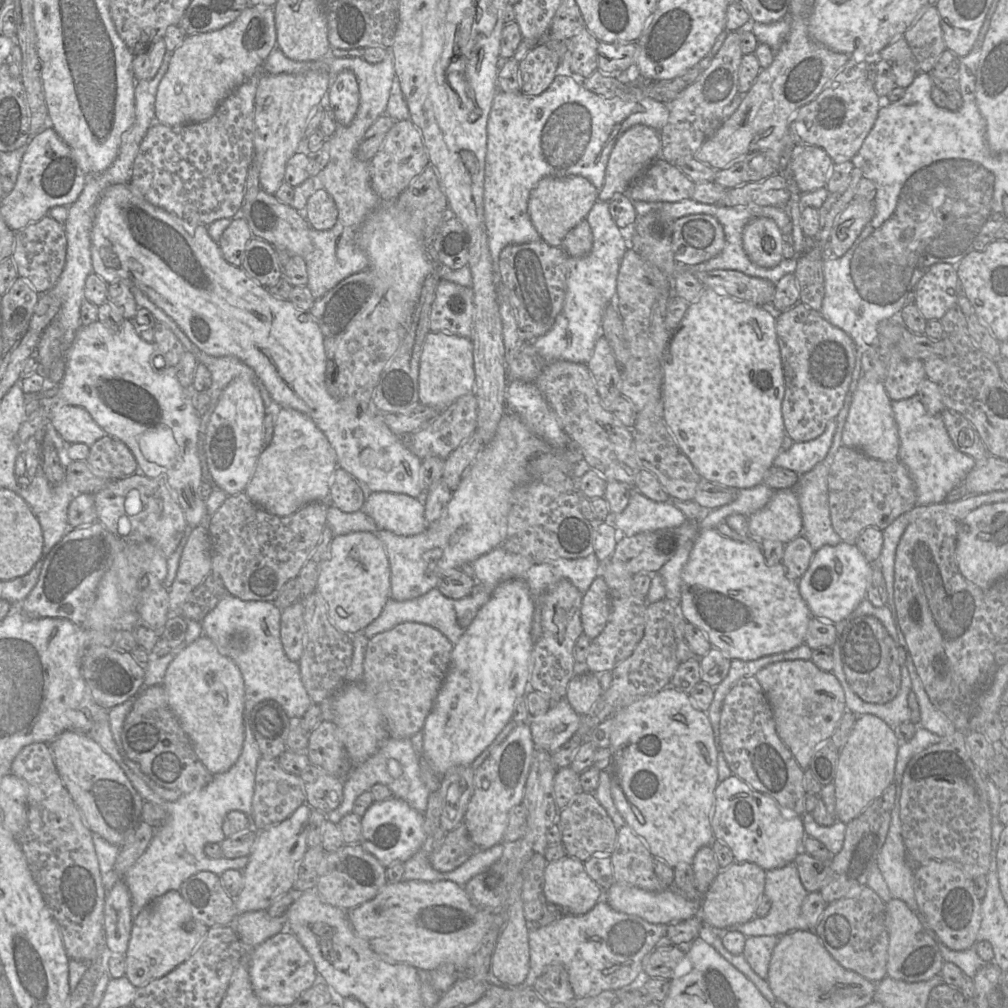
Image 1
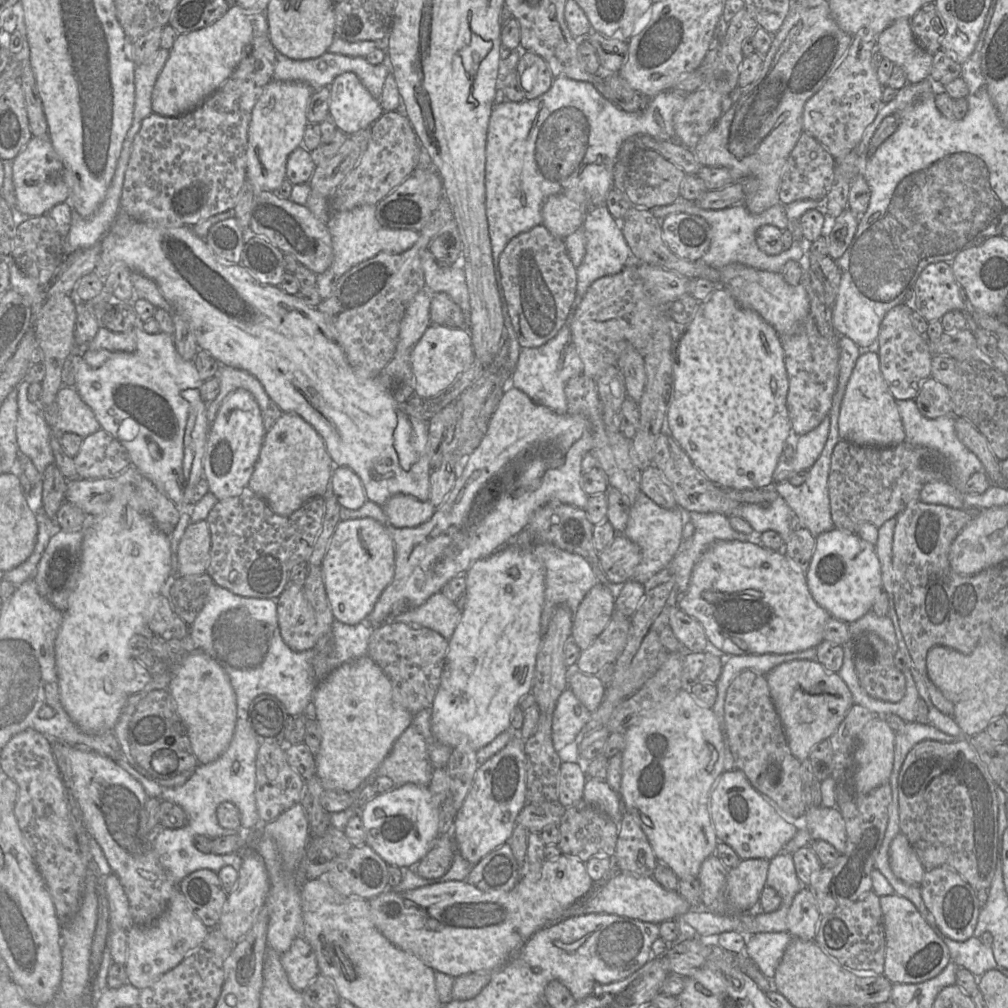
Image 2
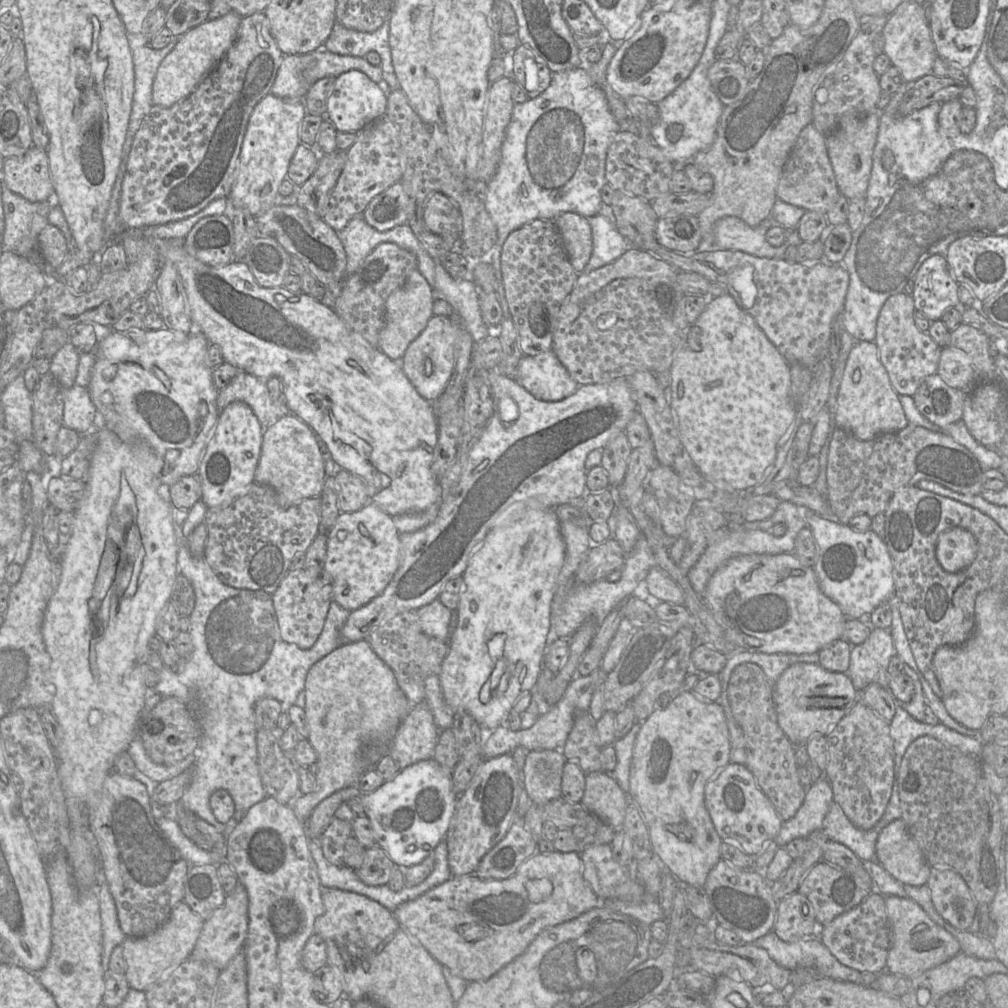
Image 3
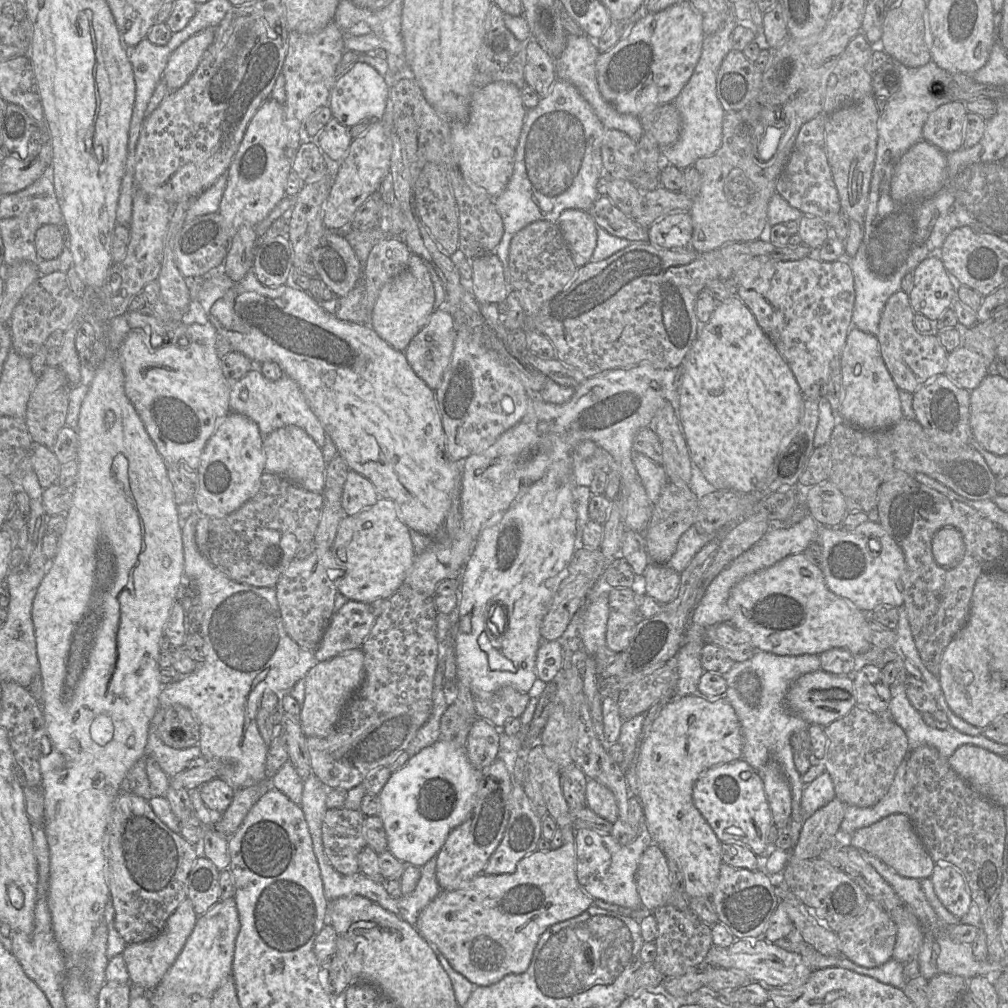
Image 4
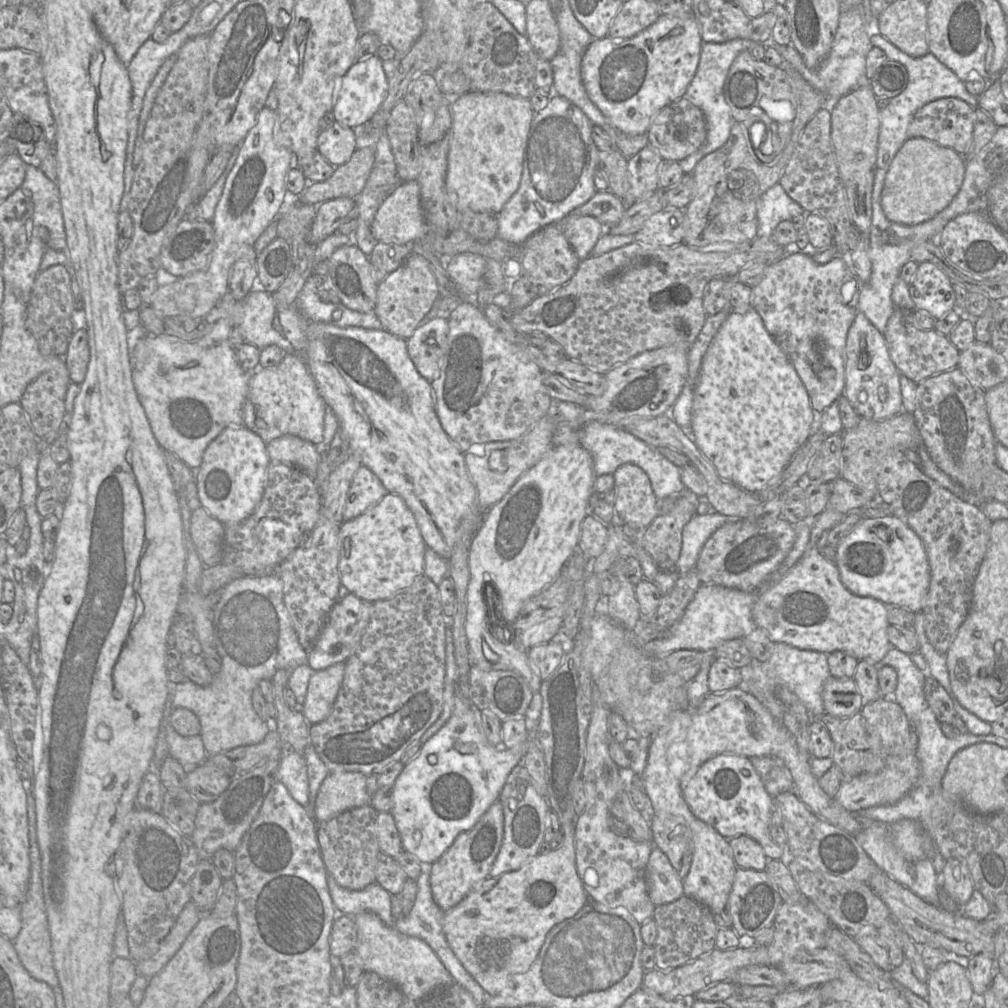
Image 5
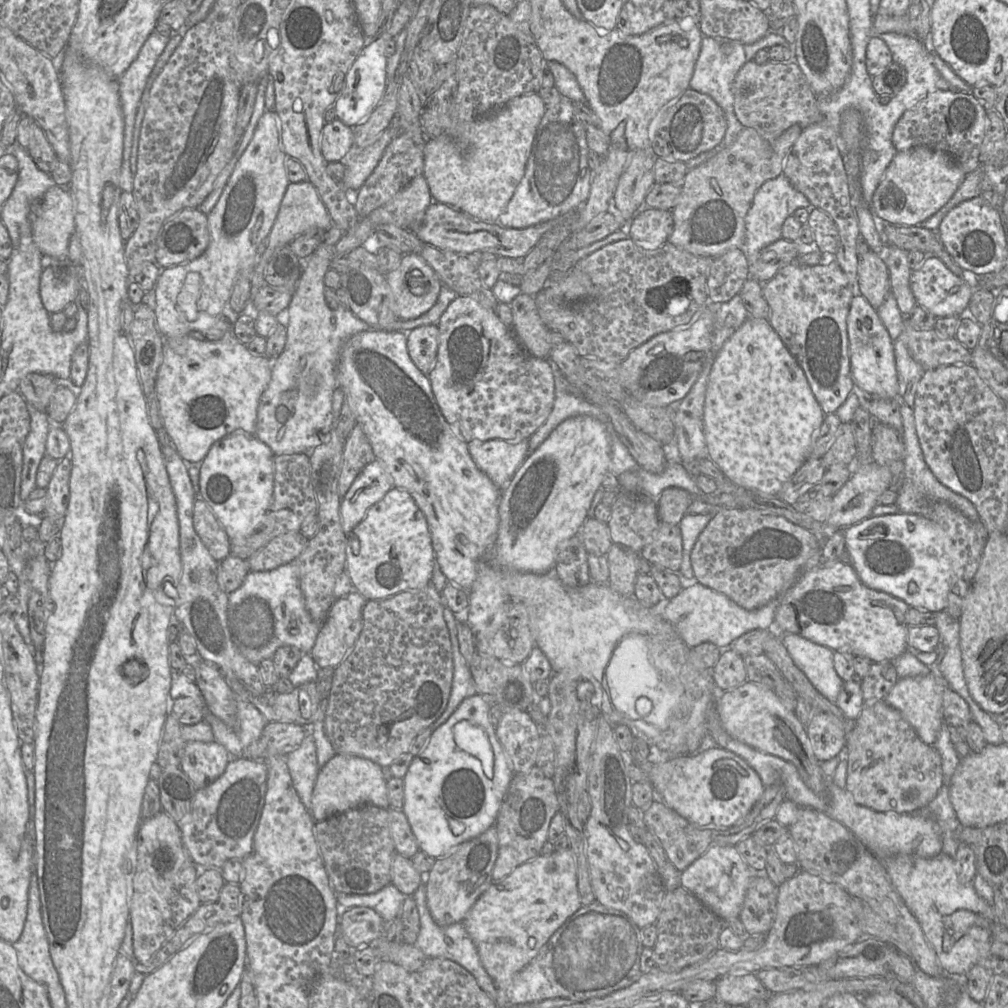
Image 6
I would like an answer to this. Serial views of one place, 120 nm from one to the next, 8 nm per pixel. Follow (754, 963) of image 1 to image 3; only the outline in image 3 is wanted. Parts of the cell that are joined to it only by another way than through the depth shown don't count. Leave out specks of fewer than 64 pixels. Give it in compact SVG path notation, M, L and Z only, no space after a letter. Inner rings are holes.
M774 931L757 938L752 942L767 951L769 956L780 966L794 970L798 967L809 967L815 969L821 977L830 977L840 981L850 981L862 985L869 985L873 982L879 973L858 971L840 963L829 949L821 943L818 938L806 938L794 941L781 940Z

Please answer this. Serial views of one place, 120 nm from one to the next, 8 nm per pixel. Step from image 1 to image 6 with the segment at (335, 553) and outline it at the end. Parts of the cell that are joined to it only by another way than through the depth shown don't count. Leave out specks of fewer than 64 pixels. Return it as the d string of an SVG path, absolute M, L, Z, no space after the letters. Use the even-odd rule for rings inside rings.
M392 487L346 535L346 571L366 600L383 599L431 582L435 551L423 511L411 494Z

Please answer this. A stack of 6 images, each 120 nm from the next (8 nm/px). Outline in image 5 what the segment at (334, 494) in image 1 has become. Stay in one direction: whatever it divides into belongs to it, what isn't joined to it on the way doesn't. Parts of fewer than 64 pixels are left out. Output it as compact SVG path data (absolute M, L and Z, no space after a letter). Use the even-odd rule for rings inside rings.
M362 465L356 471L346 496L344 520L351 520L361 515L387 492L378 476L368 467Z

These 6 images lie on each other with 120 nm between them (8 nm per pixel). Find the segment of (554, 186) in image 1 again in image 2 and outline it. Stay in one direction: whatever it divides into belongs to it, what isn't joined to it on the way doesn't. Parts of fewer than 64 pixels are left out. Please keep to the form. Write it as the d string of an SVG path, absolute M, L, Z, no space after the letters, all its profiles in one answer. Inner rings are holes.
M563 194L550 196L543 203L541 214L542 224L551 234L562 240L582 228L587 215L579 203Z

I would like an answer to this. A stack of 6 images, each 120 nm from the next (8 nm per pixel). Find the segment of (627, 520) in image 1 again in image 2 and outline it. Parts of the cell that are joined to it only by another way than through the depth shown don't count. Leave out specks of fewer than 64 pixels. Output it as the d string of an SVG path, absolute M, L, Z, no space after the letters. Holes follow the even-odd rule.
M640 492L630 507L628 522L622 535L634 542L641 550L641 561L631 580L645 584L653 575L667 568L683 541L683 525L689 520L678 508L664 509Z

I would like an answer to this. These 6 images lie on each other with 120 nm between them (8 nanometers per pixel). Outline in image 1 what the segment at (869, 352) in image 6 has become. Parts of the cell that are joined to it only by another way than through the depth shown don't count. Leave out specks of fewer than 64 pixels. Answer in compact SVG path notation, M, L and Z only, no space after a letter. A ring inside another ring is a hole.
M862 375L852 395L851 405L842 431L843 445L881 461L896 461L899 451L898 428L883 382Z

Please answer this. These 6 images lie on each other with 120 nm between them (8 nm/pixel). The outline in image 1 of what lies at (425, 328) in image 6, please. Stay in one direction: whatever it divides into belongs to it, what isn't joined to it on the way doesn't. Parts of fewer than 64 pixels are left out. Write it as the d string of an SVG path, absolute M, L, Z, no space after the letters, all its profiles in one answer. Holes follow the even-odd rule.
M432 332L426 336L419 366L419 402L446 409L461 396L473 393L475 368L472 340L447 332Z

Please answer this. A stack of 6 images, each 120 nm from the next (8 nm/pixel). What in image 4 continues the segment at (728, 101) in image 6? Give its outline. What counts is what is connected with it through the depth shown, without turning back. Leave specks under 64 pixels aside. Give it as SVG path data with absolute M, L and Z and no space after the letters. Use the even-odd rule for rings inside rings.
M730 8L723 26L717 32L704 36L701 56L694 72L673 101L682 118L682 130L675 144L661 148L661 157L669 165L684 170L698 159L714 155L722 145L722 123L726 112L718 99L716 79L723 59L732 51L731 34L736 25L737 20Z

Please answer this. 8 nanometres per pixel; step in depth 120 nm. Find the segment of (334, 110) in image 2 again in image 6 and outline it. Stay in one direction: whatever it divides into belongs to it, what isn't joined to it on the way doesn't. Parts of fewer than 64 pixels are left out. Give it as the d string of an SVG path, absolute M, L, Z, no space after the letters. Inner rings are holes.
M382 38L368 39L348 70L345 85L335 102L337 119L353 128L367 118L380 103L387 85L387 58Z

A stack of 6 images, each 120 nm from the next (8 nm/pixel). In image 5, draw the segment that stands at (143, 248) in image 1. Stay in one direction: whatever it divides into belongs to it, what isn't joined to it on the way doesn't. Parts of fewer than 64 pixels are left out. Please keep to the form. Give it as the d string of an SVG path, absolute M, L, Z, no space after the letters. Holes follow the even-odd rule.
M252 289L240 300L234 299L232 294L228 291L219 301L218 305L222 310L225 310L225 317L230 319L232 326L238 326L242 329L246 343L254 344L261 350L268 345L274 344L280 347L284 353L296 354L303 359L316 382L320 395L326 405L336 414L339 420L339 426L348 438L350 452L357 455L362 465L368 467L378 476L388 492L397 494L403 498L414 514L427 547L430 547L441 557L449 559L457 543L471 544L473 537L482 524L487 510L483 510L479 505L477 490L468 473L464 453L448 437L441 426L435 408L434 393L431 387L431 382L423 378L416 370L408 354L407 340L397 337L384 329L338 327L323 322L310 321L299 312L295 307L295 304L290 307L283 307L274 300L272 293L263 289Z

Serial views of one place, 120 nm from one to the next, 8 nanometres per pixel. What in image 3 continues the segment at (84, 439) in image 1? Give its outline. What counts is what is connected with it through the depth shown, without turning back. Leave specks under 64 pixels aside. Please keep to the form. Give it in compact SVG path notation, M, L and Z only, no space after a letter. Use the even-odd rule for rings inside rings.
M74 384L63 390L62 426L79 434L97 430L95 426L96 407L91 401L87 387Z

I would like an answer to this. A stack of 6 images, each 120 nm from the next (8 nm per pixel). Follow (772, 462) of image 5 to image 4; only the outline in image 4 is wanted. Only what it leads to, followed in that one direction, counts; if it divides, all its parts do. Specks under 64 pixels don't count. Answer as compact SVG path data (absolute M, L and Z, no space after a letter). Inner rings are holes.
M731 296L726 301L718 303L709 322L702 324L699 336L680 368L682 379L679 388L678 416L692 463L700 469L705 479L718 491L750 492L754 490L767 477L782 443L796 427L802 413L804 395L789 365L759 326L750 309L737 296Z

